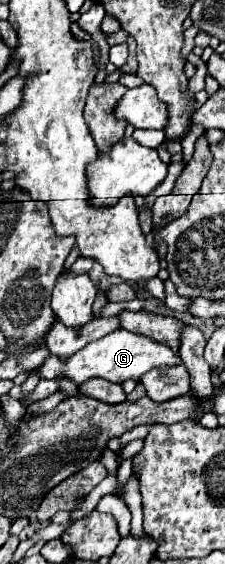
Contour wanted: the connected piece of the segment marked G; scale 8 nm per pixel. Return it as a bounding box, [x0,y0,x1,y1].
[37,329,181,385]

